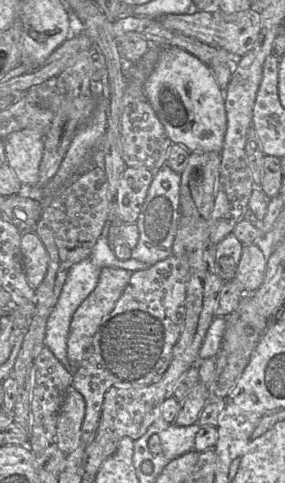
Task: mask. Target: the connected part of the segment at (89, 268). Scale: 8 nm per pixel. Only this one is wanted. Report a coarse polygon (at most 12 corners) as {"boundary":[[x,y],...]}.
{"boundary":[[107,220],[91,254],[74,264],[46,321],[44,345],[63,364],[72,316],[103,267],[130,272],[148,265],[118,259]]}

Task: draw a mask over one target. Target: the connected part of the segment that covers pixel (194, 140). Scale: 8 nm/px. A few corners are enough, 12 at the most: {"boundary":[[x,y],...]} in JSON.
{"boundary":[[161,47],[144,93],[173,144],[221,153],[224,90]]}

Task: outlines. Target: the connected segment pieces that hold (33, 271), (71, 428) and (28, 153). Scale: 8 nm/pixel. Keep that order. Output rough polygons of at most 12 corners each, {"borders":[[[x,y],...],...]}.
{"borders":[[[21,236],[24,271],[36,289],[48,267],[48,253],[39,236]],[[70,388],[57,418],[57,444],[80,444],[85,400]],[[23,129],[4,138],[6,164],[37,188],[43,136]]]}

